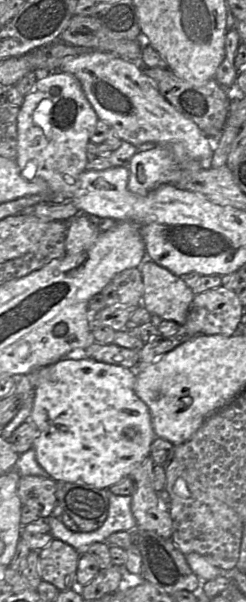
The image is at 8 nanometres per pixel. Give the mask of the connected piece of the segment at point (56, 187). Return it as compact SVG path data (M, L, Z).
M54 71L54 72L40 72L40 78L37 80L33 90L24 97L23 105L19 110L17 116L17 157L16 163L19 168L19 171L25 168L28 161L35 161L37 165L36 177L44 180L52 194L52 197L65 197L71 198L73 194L78 190L80 186L79 177L86 170L88 163L87 159L87 144L90 141L90 137L93 134L99 118L96 115L94 109L92 108L90 102L86 98L84 91L80 82L70 73L63 71Z

